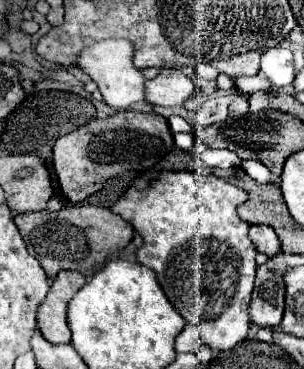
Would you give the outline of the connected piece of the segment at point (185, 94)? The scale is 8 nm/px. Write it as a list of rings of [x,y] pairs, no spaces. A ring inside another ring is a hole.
[[[163,68],[153,80],[147,80],[145,100],[157,106],[181,106],[193,96],[193,80],[175,68]]]

